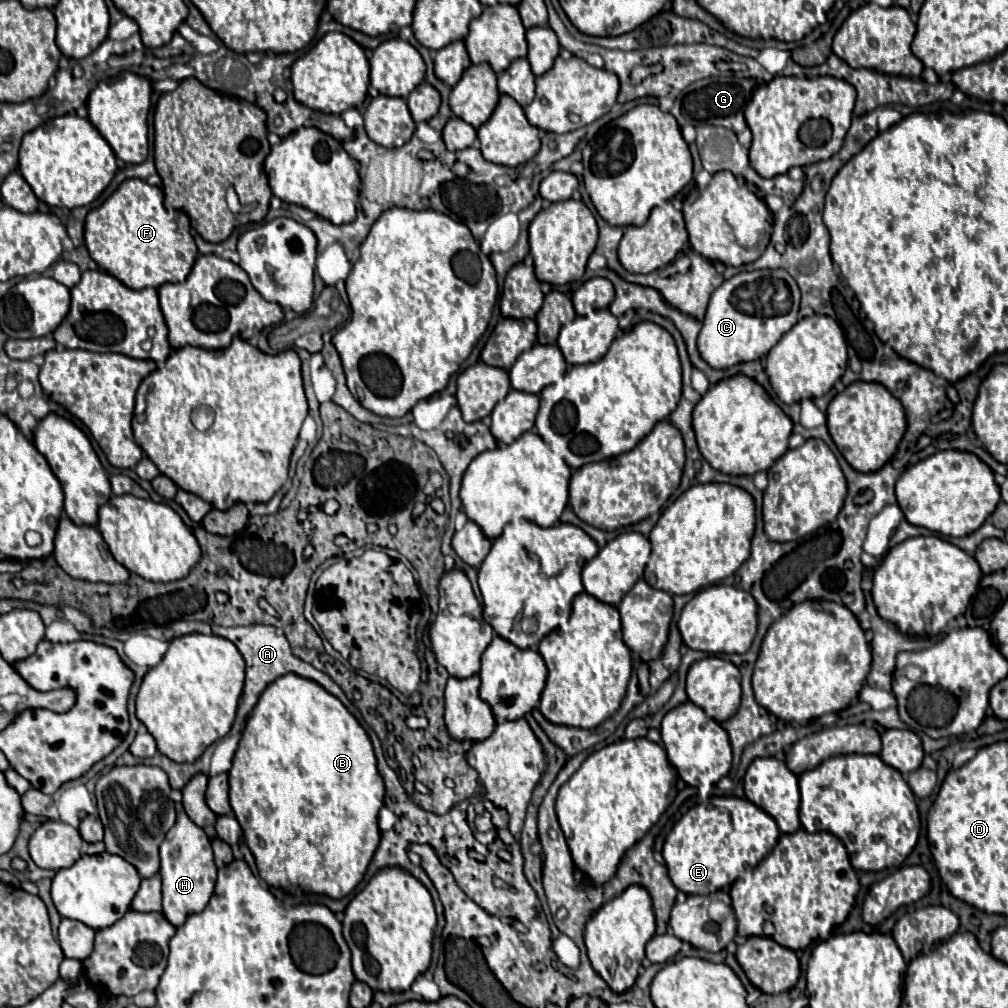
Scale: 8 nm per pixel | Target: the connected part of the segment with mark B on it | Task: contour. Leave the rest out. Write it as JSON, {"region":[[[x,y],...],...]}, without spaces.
{"region":[[[285,674],[267,686],[267,690],[261,694],[259,702],[255,704],[255,708],[251,712],[251,720],[247,722],[247,726],[243,730],[243,738],[235,752],[233,768],[229,770],[229,800],[231,800],[231,808],[235,812],[235,818],[239,820],[241,828],[243,828],[245,842],[255,856],[259,876],[269,886],[273,886],[281,892],[289,892],[289,894],[307,892],[307,894],[329,896],[335,900],[351,894],[351,890],[361,882],[361,878],[379,846],[381,830],[377,826],[377,814],[383,806],[383,796],[385,796],[385,784],[377,772],[377,760],[373,754],[371,740],[369,740],[367,732],[361,728],[361,724],[353,718],[353,714],[333,694],[323,690],[317,682],[301,678],[297,674]]]}

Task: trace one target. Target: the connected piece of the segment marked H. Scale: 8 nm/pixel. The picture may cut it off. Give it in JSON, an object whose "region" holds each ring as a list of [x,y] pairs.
{"region":[[[185,810],[177,812],[177,822],[161,844],[159,874],[163,878],[163,914],[173,926],[181,926],[187,920],[187,914],[201,912],[213,896],[217,868],[213,862],[211,842],[207,834],[185,814]]]}

